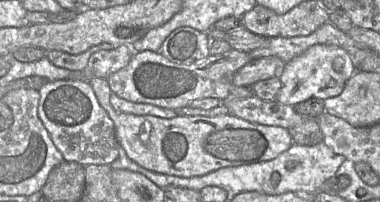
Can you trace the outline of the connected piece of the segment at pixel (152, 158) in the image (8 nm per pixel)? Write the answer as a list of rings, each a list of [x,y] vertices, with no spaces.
[[[91,78],[88,82],[99,104],[113,121],[116,139],[127,156],[138,165],[157,173],[179,177],[201,176],[225,167],[272,160],[294,143],[286,128],[252,123],[229,114],[163,119],[118,113],[111,106],[112,92],[107,80]]]

